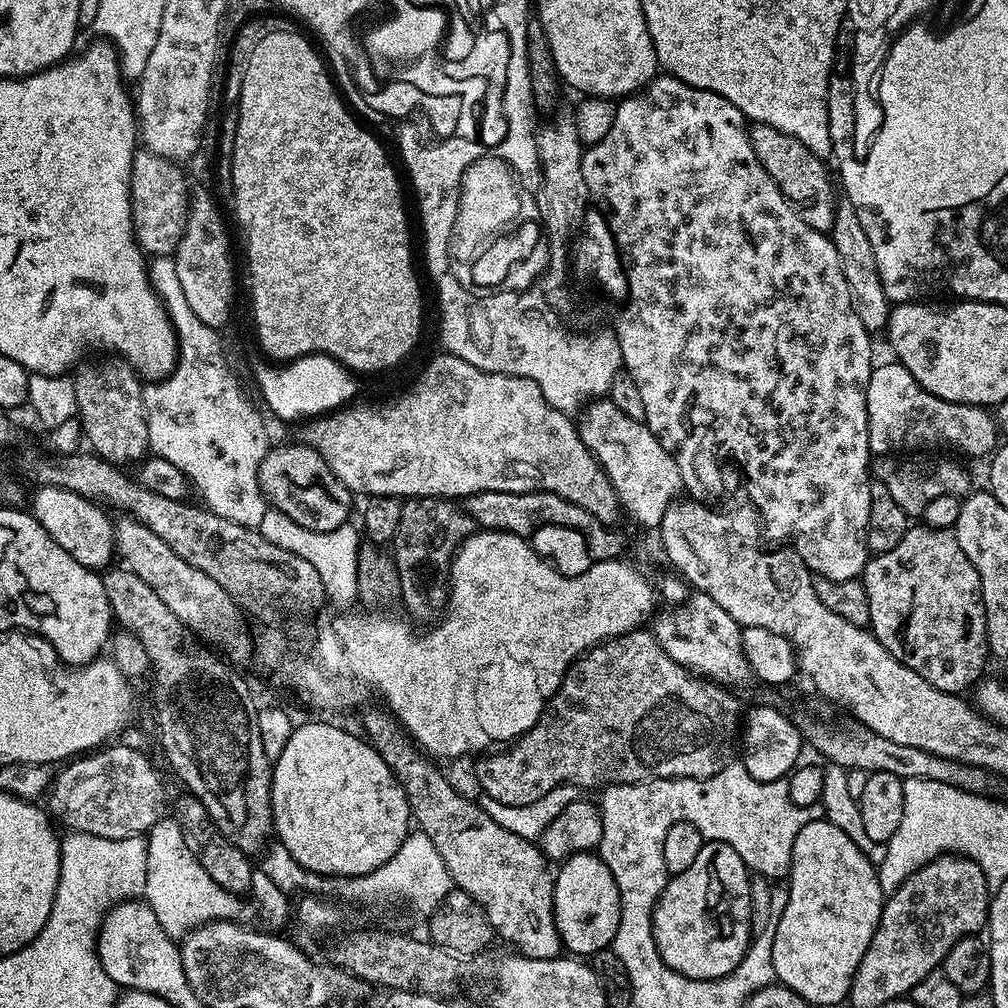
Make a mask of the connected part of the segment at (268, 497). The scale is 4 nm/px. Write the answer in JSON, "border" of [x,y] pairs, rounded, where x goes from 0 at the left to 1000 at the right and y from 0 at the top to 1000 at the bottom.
{"border":[[[267,442],[250,467],[250,480],[265,507],[274,508],[298,526],[323,526],[342,511],[341,485],[327,474],[319,454],[307,444]]]}

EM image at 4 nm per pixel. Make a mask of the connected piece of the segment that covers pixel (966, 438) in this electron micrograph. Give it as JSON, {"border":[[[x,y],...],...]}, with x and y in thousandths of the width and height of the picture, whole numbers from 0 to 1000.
{"border":[[[888,359],[881,361],[866,360],[861,367],[859,383],[857,384],[857,406],[859,407],[859,423],[861,424],[861,438],[865,442],[940,442],[945,440],[953,449],[968,448],[976,444],[980,437],[985,436],[982,417],[973,406],[950,403],[942,399],[935,399],[927,395],[917,385],[907,379],[901,368]]]}

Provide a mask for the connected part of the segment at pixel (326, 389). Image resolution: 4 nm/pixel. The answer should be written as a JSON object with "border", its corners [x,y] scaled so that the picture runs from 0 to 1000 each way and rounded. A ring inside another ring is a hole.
{"border":[[[303,350],[283,361],[286,362],[271,365],[258,352],[250,351],[244,365],[255,388],[260,391],[259,398],[286,421],[331,406],[356,390],[357,383],[347,371],[348,366],[326,350]]]}

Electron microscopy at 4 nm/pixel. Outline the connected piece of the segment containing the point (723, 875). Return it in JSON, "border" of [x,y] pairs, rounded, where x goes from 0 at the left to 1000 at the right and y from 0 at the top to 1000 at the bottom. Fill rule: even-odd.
{"border":[[[703,833],[692,843],[692,851],[660,876],[647,904],[647,926],[653,946],[665,962],[686,972],[711,972],[723,968],[740,946],[746,912],[744,864],[736,851],[719,835]]]}

